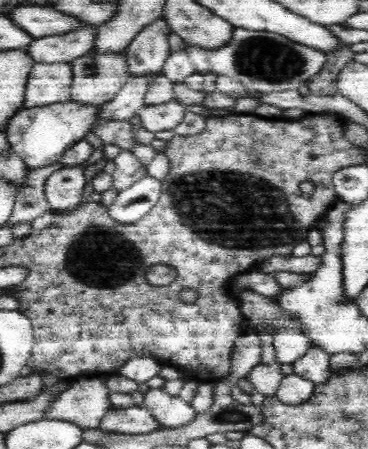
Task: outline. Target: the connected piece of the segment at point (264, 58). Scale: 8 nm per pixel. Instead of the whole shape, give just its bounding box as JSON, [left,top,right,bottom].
[161,27,327,95]

